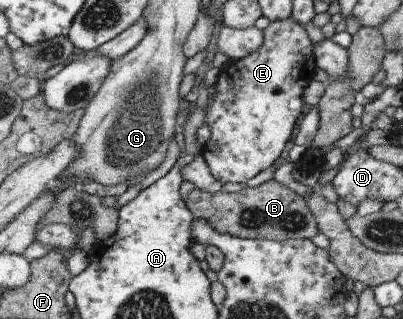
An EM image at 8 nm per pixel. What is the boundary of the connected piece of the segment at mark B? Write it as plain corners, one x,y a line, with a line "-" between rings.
275,179
264,182
260,186
247,187
231,193
223,190
211,193
196,187
189,193
186,200
196,219
209,219
209,223
217,231
243,239
287,241
292,237
312,239
321,233
304,198

